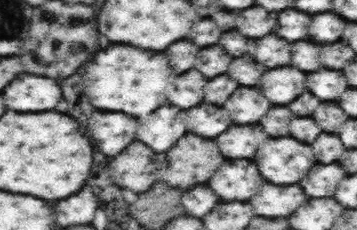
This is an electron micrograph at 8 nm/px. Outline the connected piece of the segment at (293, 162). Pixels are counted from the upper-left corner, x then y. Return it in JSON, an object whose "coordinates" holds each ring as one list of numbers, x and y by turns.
{"coordinates":[[270,138,260,146,254,162,268,182,288,186,300,182,318,160,308,144,294,138]]}

